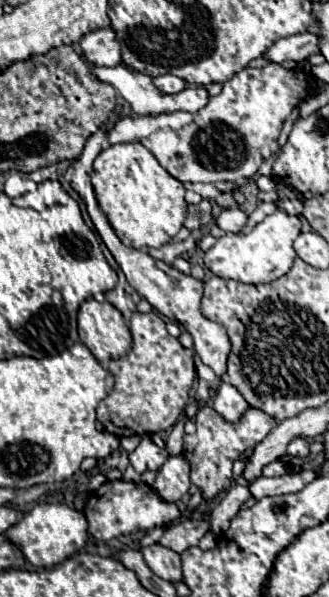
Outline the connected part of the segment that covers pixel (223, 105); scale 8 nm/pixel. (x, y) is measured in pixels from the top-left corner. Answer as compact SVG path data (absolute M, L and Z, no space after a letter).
M267 64L263 68L243 68L231 80L223 84L219 96L209 98L207 106L195 114L175 112L151 116L121 116L115 126L107 132L111 144L119 142L141 142L153 152L157 162L181 182L237 182L257 174L261 162L277 148L277 138L283 122L289 118L293 108L301 106L309 98L313 78L301 68L285 70L281 64Z

